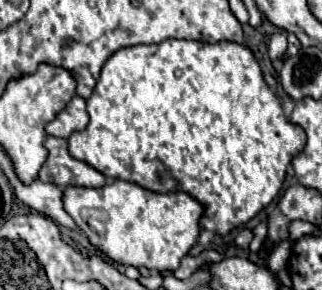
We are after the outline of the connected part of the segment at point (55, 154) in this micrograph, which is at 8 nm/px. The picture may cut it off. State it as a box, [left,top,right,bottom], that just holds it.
[39,136,107,188]

